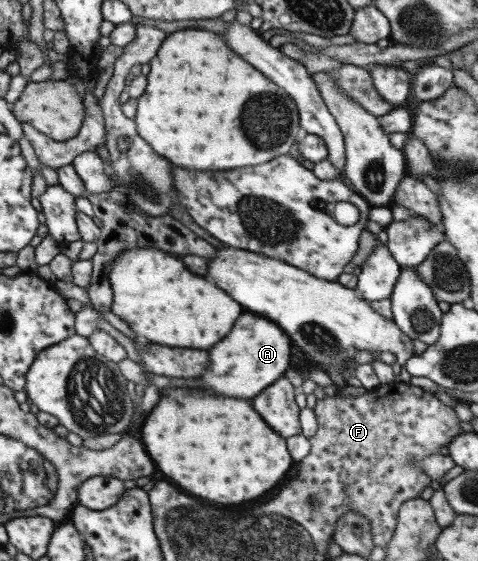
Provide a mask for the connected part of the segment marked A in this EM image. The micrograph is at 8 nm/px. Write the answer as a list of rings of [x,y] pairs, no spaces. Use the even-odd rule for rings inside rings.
[[[243,312],[237,318],[233,330],[217,342],[211,350],[211,364],[203,374],[203,390],[211,394],[223,394],[231,398],[253,398],[278,378],[285,376],[291,364],[292,340],[273,321],[261,315]]]

